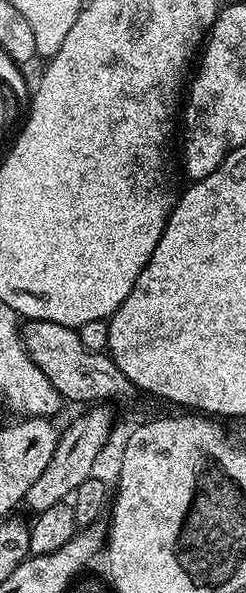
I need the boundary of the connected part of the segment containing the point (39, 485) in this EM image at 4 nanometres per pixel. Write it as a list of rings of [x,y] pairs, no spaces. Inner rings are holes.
[[[100,402],[95,406],[88,406],[77,420],[72,420],[68,424],[68,429],[59,433],[54,458],[50,458],[46,470],[38,477],[38,482],[26,490],[23,503],[28,504],[29,513],[35,514],[42,510],[48,510],[50,506],[67,501],[73,492],[82,486],[93,475],[96,463],[100,460],[100,455],[104,452],[104,447],[108,444],[108,435],[112,432],[112,412],[107,403]]]

